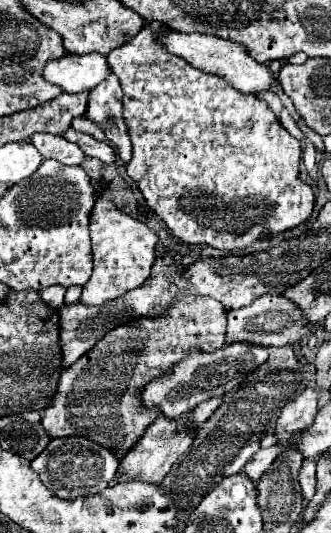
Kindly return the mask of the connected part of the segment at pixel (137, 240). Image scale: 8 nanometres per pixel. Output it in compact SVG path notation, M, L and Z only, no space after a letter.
M96 200L90 214L90 238L92 238L93 269L90 280L82 288L80 302L86 306L102 306L128 290L142 286L156 260L158 234L144 222L120 212L110 200Z

